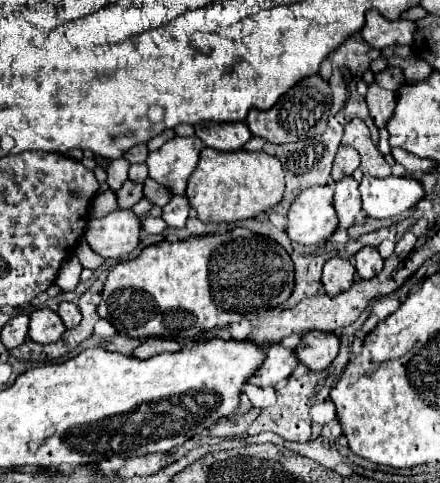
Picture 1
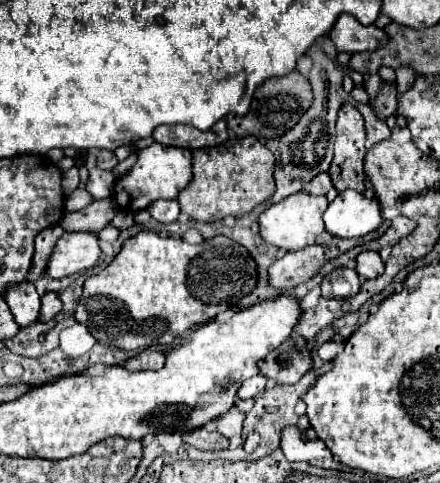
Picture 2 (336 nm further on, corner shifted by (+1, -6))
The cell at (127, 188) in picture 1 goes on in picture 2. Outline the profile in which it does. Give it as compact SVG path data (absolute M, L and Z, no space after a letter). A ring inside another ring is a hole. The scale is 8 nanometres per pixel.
M112 198L96 200L78 212L64 212L60 226L66 232L100 232L106 224L110 224L118 210L120 208Z

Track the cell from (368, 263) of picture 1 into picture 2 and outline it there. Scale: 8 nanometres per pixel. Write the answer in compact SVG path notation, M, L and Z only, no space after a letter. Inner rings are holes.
M364 250L356 256L356 272L362 282L370 278L378 278L384 272L384 262L378 252L374 250Z

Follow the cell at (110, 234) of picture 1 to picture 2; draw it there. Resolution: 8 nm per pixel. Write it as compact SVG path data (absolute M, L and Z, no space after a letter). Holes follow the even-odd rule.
M74 232L62 234L56 242L44 274L48 278L64 278L72 274L80 274L92 268L100 258L98 236L90 232Z

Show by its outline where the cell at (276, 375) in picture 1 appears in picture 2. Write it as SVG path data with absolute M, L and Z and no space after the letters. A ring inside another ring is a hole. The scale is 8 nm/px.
M256 374L254 378L242 382L242 386L238 388L238 396L240 396L240 398L252 398L254 394L262 392L264 386L266 386L266 378L264 378L262 374Z

